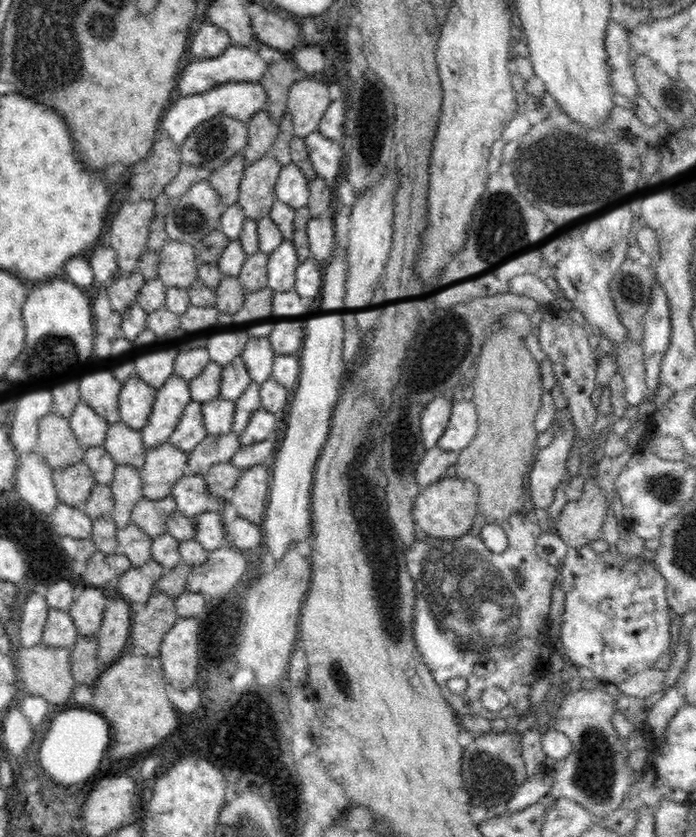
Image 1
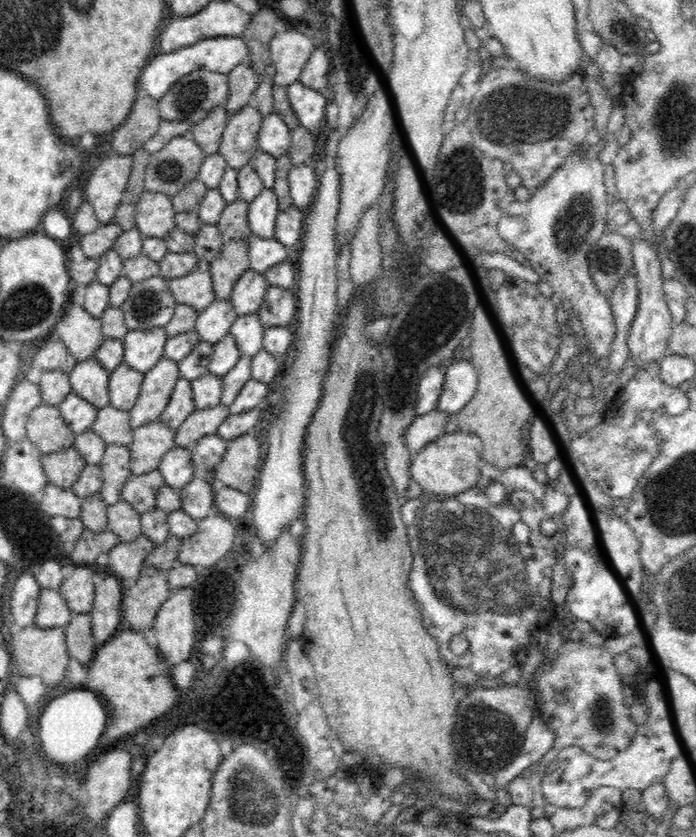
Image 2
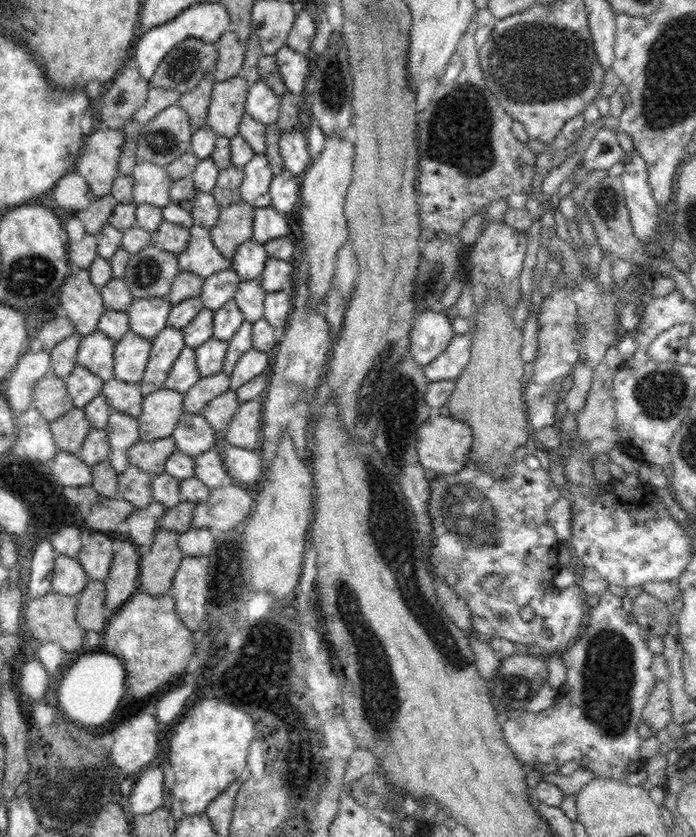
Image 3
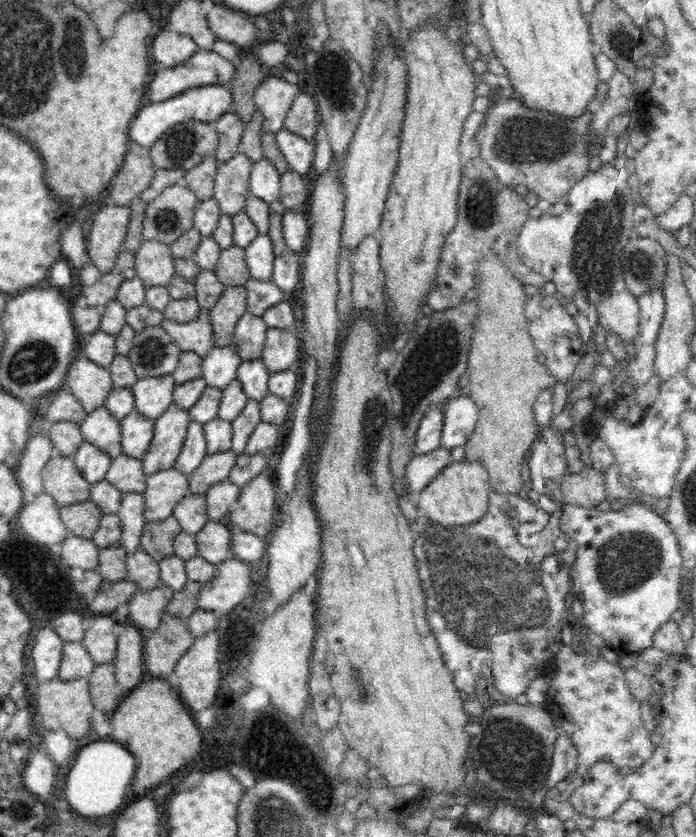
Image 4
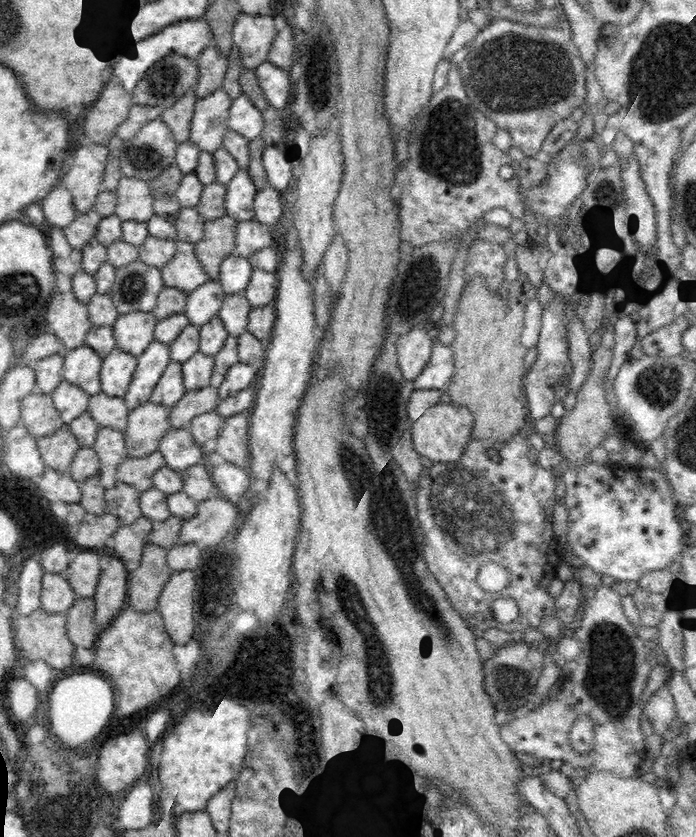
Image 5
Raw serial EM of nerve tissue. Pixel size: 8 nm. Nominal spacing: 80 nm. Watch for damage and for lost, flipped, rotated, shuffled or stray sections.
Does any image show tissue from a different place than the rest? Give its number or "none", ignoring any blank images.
none

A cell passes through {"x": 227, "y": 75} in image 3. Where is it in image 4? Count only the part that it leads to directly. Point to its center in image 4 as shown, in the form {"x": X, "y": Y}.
{"x": 230, "y": 127}

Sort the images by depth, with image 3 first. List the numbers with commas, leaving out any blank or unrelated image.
3, 5, 1, 2, 4

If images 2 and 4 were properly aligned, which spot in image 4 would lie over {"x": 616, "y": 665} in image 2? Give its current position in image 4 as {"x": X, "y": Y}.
{"x": 637, "y": 677}

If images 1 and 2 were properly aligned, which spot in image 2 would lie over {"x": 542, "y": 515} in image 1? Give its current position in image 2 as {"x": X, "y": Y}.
{"x": 546, "y": 470}

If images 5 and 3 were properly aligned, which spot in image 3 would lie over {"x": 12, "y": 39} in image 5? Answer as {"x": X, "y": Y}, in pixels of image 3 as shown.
{"x": 27, "y": 25}

